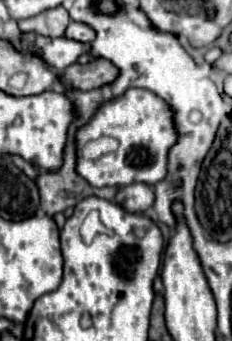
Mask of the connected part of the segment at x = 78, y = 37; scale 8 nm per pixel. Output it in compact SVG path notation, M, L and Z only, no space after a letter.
M70 23L68 29L66 29L66 37L88 45L94 39L94 31L88 25L82 25L82 23Z

